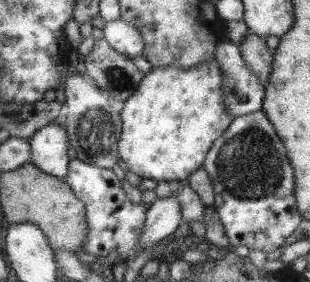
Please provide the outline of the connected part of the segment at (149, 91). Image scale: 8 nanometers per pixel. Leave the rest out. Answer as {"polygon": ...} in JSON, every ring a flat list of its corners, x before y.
{"polygon":[[216,61,190,68,151,68,119,112,121,135,117,153,121,165,140,178,156,182,187,180,201,168,209,148,232,122,232,116,225,111,222,82,224,75]]}

